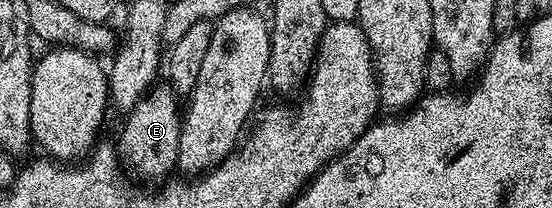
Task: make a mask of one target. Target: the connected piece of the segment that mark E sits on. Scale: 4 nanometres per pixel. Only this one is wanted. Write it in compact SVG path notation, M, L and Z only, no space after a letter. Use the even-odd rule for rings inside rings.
M155 83L139 99L139 103L128 110L125 126L121 129L121 139L116 140L121 164L134 178L145 183L161 183L177 169L179 155L179 131L182 110L177 109L179 98L168 83ZM169 173L169 174L168 174ZM137 176L137 177L136 177ZM145 180L145 181L144 181Z

